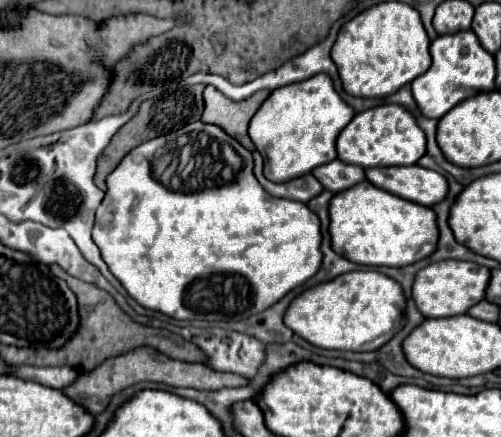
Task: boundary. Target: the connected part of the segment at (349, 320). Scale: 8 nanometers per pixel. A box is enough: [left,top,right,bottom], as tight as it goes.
[284,270,406,352]

